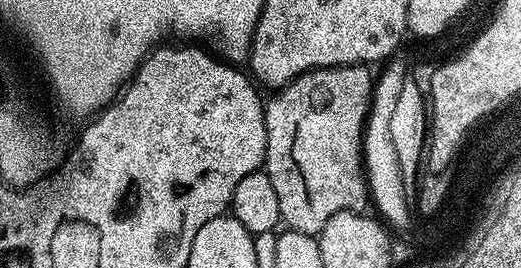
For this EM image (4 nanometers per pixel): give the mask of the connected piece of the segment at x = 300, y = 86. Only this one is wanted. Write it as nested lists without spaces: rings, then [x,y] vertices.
[[[336,65],[330,69],[312,69],[310,73],[300,73],[294,81],[286,85],[284,89],[278,89],[272,94],[273,98],[264,102],[265,126],[267,127],[267,151],[265,152],[265,163],[263,172],[271,179],[271,184],[275,187],[275,196],[279,199],[279,211],[282,222],[289,229],[294,229],[300,233],[306,233],[312,237],[317,237],[327,227],[327,219],[331,215],[339,215],[344,209],[354,211],[364,210],[367,203],[367,182],[366,170],[363,168],[362,142],[365,135],[366,120],[370,111],[370,98],[373,95],[375,77],[368,73],[365,65]]]

